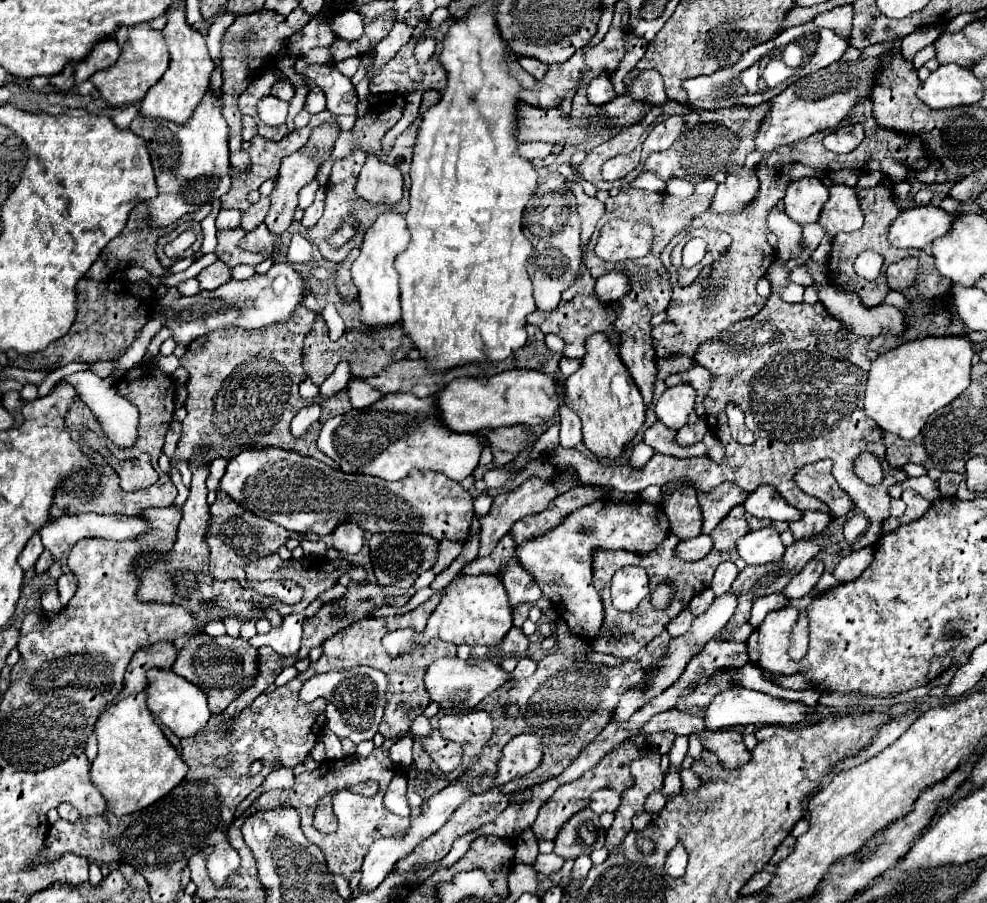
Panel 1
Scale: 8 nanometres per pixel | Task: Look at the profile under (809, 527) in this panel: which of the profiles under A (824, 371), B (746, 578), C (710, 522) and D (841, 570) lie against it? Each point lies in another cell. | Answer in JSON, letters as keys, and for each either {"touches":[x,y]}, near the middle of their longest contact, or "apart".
{"A":{"touches":[816,510]},"B":{"touches":[808,536]},"C":"apart","D":"apart"}

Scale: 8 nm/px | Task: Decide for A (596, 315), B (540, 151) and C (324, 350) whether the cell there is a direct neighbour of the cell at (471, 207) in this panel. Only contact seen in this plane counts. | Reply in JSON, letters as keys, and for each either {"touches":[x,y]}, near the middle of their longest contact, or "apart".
{"A":{"touches":[529,314]},"B":{"touches":[522,156]},"C":{"touches":[384,324]}}

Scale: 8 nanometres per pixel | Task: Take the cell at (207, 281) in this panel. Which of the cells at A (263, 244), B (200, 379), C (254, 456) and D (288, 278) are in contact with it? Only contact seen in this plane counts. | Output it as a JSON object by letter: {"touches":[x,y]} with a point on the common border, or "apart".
{"A":"apart","B":"apart","C":"apart","D":{"touches":[216,287]}}

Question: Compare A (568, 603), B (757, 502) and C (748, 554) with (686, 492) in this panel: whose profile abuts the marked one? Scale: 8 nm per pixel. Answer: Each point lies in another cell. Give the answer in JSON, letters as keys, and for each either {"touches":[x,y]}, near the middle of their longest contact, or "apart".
{"A":{"touches":[666,516]},"B":"apart","C":"apart"}

